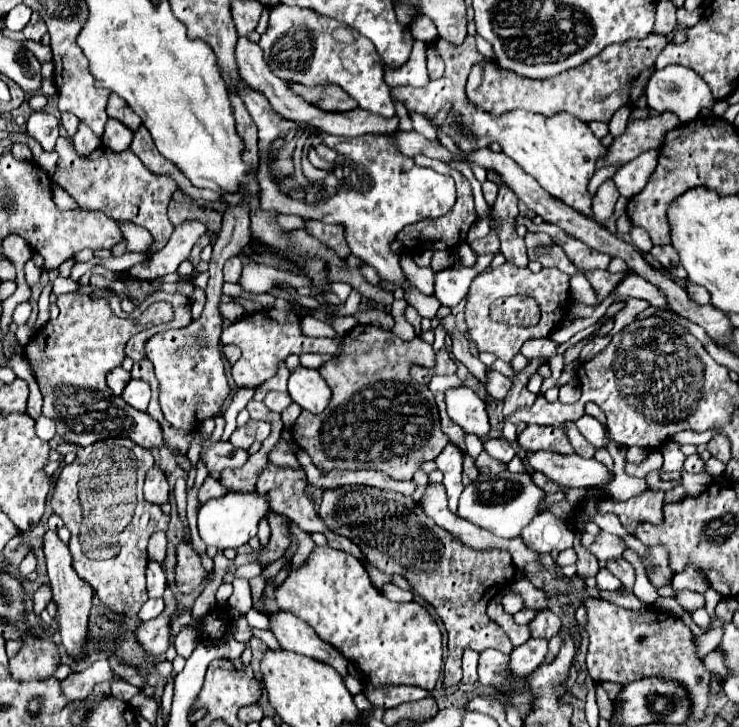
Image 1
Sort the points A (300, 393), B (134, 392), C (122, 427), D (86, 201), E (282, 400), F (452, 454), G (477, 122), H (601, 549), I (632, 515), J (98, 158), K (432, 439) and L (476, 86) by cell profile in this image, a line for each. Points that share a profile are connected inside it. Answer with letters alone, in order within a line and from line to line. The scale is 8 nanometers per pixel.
A
B
C
D J
E
F
G
H
I
K
L

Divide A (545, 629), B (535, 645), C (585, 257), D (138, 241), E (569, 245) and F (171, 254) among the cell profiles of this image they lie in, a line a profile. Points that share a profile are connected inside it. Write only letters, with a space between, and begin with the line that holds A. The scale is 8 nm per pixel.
A
B
C E
D
F

